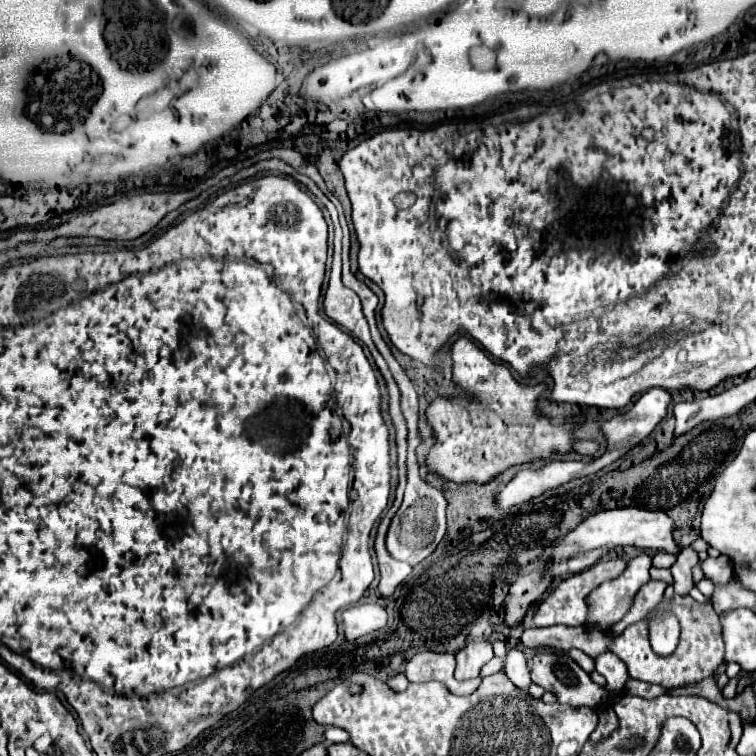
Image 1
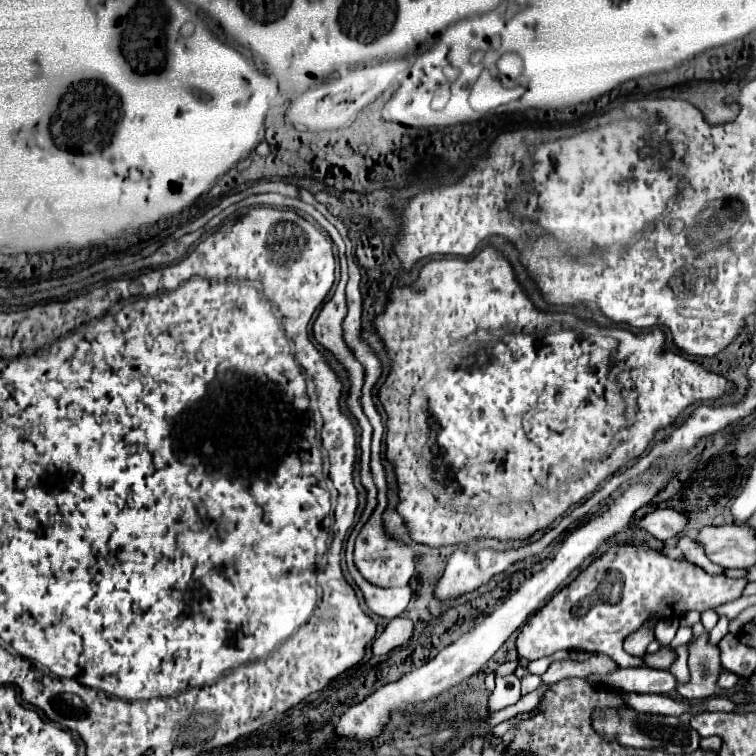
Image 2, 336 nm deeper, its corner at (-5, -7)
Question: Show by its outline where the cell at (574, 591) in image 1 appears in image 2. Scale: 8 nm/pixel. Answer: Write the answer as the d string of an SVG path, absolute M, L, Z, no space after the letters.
M612 540L608 542L602 556L598 556L568 586L556 592L536 614L528 618L528 622L522 626L516 638L516 650L518 650L518 656L526 660L538 660L558 650L588 650L588 652L610 656L622 668L642 668L646 666L644 660L638 656L626 654L622 648L622 642L628 634L640 630L648 620L656 624L662 618L682 618L692 610L704 612L708 608L716 608L726 602L732 602L742 596L746 584L748 580L744 578L734 580L728 576L712 576L688 560L672 560L648 542L614 542Z

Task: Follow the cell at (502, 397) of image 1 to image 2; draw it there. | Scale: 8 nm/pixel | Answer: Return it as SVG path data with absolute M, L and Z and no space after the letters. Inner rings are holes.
M486 244L472 258L430 260L428 264L422 266L416 282L390 292L384 314L378 314L372 320L372 326L378 334L378 338L384 342L384 348L386 348L388 358L392 362L392 370L388 372L384 384L378 390L378 398L380 398L384 410L388 414L386 446L410 446L418 454L418 464L414 464L414 472L416 472L416 480L420 482L420 486L406 486L404 488L404 480L396 480L398 490L400 490L400 502L396 506L396 512L402 516L404 524L408 526L412 542L418 542L418 544L424 544L424 546L430 546L430 548L442 548L442 546L470 548L476 540L482 540L482 538L496 538L496 540L502 540L502 542L504 540L524 540L524 542L528 542L534 532L548 528L552 522L556 521L556 518L573 509L586 496L590 496L592 492L596 492L600 482L604 482L608 476L618 472L628 462L636 460L650 446L654 434L658 430L668 428L670 424L674 424L674 420L680 416L680 412L686 410L690 404L706 404L706 400L718 400L720 396L730 394L736 388L728 378L704 370L698 362L692 362L692 360L688 360L680 354L674 354L674 352L664 354L665 335L659 328L654 328L653 333L650 331L649 333L638 333L636 335L628 330L613 329L613 332L609 332L611 336L601 334L601 329L592 321L584 320L582 322L584 332L582 330L576 332L574 328L568 328L568 326L576 326L580 322L582 320L578 320L574 314L540 312L534 306L534 302L526 296L520 282L516 280L512 264L502 256L500 250L496 250L490 244ZM552 327L562 328L558 332L548 332L546 330L546 328ZM478 328L514 328L514 330L524 330L524 332L528 332L528 330L546 330L546 332L542 332L542 334L522 334L522 332L504 330L502 336L492 338L490 342L472 342L468 338L468 334L476 332ZM621 362L624 362L625 365L617 365ZM627 364L630 364L630 370L624 372L626 371L624 367L627 367ZM416 386L418 387L416 388ZM620 386L624 386L628 390L628 402L632 402L632 404L636 404L636 394L640 394L640 414L636 414L636 416L626 414L626 400L620 392L622 390ZM608 430L610 432L616 430L616 438L612 438L612 446L608 446L608 440L610 440ZM496 520L508 520L508 522L496 522Z

